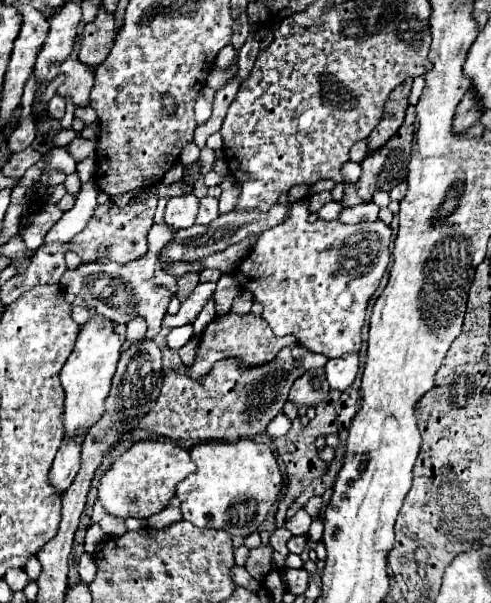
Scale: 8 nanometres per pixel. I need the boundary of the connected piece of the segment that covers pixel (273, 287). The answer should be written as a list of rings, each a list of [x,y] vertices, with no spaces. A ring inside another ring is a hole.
[[[306,200],[292,203],[292,211],[284,223],[264,231],[252,253],[242,261],[236,271],[236,279],[242,287],[254,293],[254,299],[262,303],[262,317],[270,323],[274,335],[282,337],[292,333],[300,345],[326,357],[342,357],[346,353],[358,353],[362,345],[362,325],[366,303],[378,289],[380,279],[390,263],[390,237],[392,231],[386,223],[364,221],[358,225],[344,225],[338,221],[314,221],[310,223]]]

